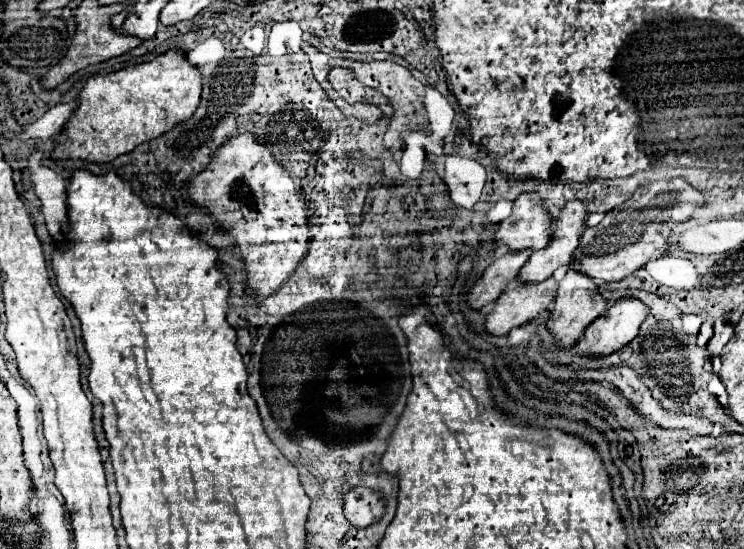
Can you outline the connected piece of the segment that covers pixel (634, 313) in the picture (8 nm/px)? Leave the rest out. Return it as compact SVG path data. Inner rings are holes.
M617 300L585 330L583 338L571 348L571 354L599 358L625 348L637 336L647 314L649 308L641 300Z

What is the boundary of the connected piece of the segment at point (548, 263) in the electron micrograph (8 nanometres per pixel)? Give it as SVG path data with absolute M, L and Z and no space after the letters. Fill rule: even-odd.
M579 200L567 202L551 224L549 244L527 258L527 262L519 270L519 280L525 284L543 282L553 276L559 266L567 266L579 244L581 232L585 230L585 220L585 204Z

